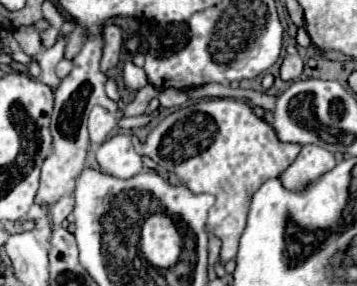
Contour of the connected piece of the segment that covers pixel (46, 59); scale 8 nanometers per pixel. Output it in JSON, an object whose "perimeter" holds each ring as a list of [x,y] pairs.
{"perimeter":[[[58,33],[58,39],[56,43],[50,47],[50,49],[42,49],[38,53],[38,65],[42,69],[42,75],[40,75],[40,81],[42,83],[58,83],[60,79],[56,77],[56,65],[58,61],[64,57],[64,49],[66,49],[66,39],[62,33]]]}

